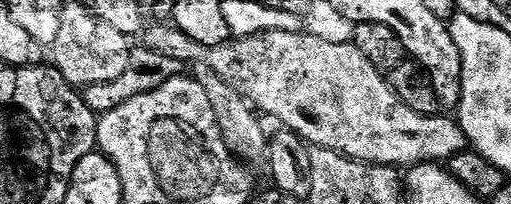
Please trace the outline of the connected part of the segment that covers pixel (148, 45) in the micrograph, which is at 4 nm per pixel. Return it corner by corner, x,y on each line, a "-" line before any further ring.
173,24
147,25
145,38
145,49
160,52
160,56
172,56
172,60
180,60
183,64
208,65
224,84
231,85
240,97
246,97
256,111
266,118
268,116
282,122
278,124
298,134
310,146
323,146
343,154
345,158
355,158
357,162
395,168
411,168
422,163
446,164
467,149
466,134
453,117
412,112
412,108
408,108
408,104
396,96
383,71
364,60
364,52
360,52
349,41
333,42
330,38
321,38
309,32
264,32
247,38
231,37
229,42
219,46
205,46
184,36
184,32
180,32

